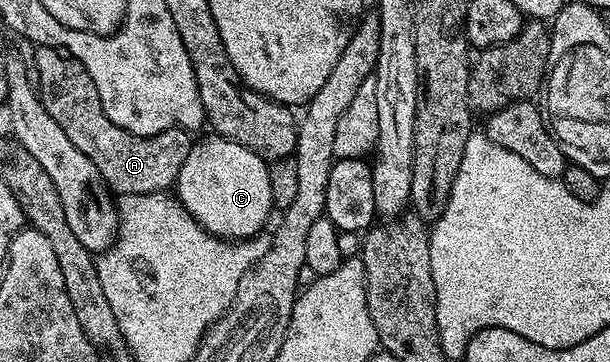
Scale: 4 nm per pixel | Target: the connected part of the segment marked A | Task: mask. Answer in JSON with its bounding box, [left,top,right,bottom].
[34,45,192,195]

